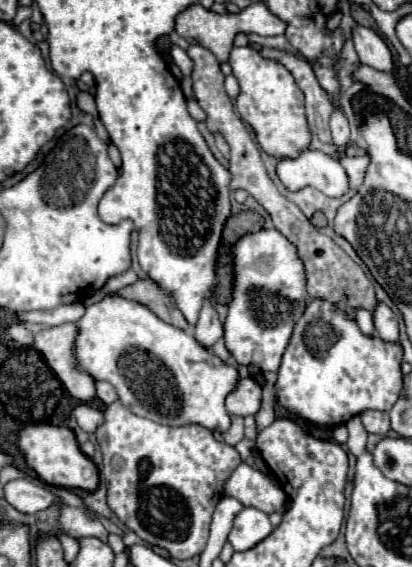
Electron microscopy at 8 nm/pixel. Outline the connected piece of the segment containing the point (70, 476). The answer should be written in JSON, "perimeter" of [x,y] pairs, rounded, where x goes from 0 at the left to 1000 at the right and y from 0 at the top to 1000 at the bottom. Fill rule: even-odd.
{"perimeter":[[[83,748],[44,762],[44,794],[58,801],[68,822],[121,857],[150,861],[194,861],[194,864],[233,864],[238,861],[238,825],[233,818],[199,801],[180,762],[160,751],[126,751],[126,748]]]}

